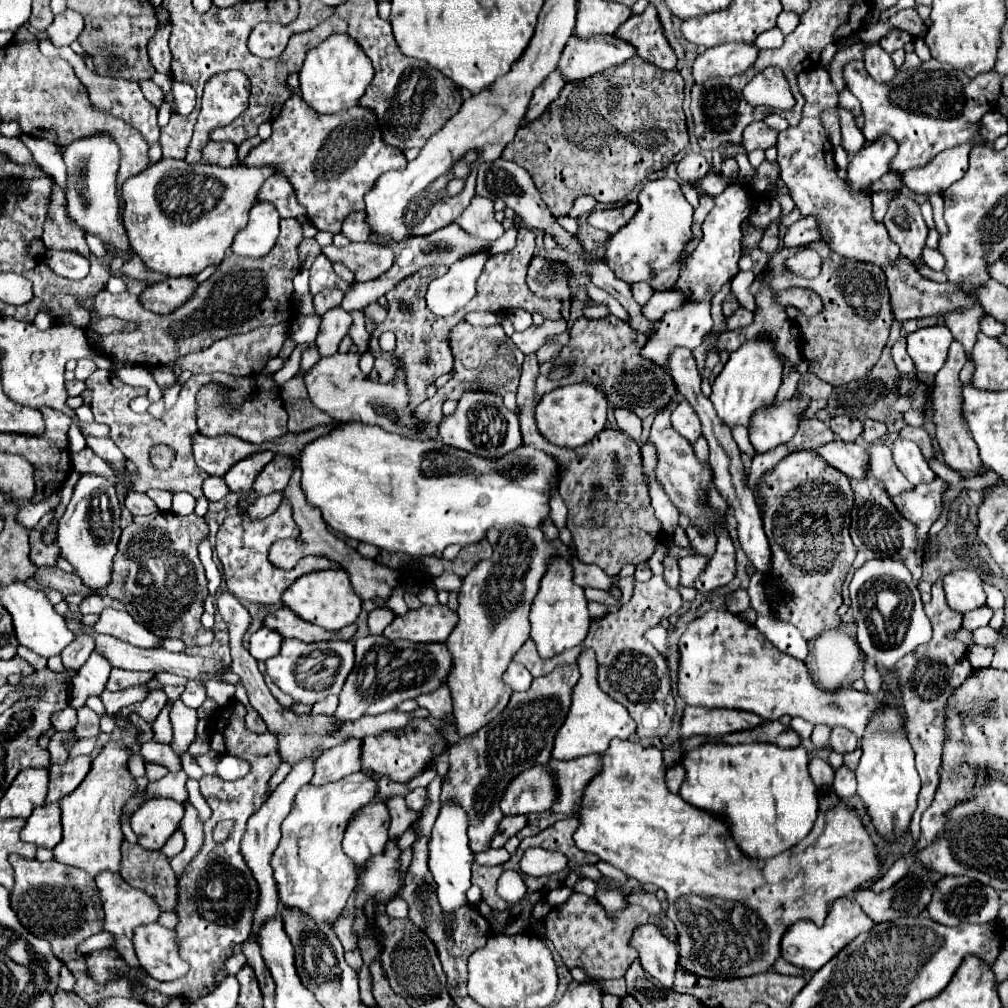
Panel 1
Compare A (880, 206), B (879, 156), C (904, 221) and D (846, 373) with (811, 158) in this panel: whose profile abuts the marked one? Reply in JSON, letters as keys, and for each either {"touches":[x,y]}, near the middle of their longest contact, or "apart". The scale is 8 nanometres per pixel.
{"A":{"touches":[872,212]},"B":{"touches":[852,189]},"C":{"touches":[891,238]},"D":{"touches":[849,258]}}

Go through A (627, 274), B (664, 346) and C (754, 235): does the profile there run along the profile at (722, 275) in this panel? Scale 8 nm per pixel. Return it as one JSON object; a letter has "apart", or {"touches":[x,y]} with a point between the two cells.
{"A":{"touches":[682,269]},"B":{"touches":[704,295]},"C":{"touches":[742,233]}}

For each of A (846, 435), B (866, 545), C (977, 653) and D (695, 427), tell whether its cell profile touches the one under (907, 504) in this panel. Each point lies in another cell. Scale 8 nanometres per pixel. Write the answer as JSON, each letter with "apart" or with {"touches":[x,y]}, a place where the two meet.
{"A":"apart","B":{"touches":[915,528]},"C":"apart","D":"apart"}

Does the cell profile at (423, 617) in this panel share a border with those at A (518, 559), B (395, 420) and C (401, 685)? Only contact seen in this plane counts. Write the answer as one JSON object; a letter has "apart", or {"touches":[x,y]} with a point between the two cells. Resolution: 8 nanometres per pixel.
{"A":{"touches":[454,627]},"B":"apart","C":{"touches":[411,641]}}

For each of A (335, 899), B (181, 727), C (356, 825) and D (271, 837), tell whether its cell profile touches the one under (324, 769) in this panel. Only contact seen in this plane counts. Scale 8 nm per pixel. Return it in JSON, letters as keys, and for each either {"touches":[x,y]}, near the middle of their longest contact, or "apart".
{"A":{"touches":[335,781]},"B":"apart","C":"apart","D":{"touches":[314,769]}}

